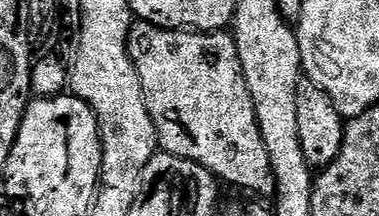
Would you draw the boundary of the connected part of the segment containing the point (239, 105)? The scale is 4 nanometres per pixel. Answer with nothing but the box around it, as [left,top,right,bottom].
[127,21,275,195]

